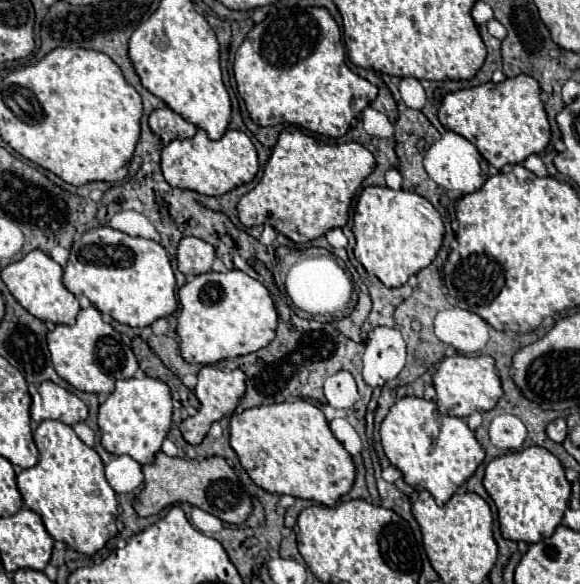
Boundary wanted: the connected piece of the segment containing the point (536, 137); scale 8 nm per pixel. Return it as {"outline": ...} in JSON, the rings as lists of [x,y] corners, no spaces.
{"outline":[[[528,75],[448,93],[440,105],[438,119],[446,129],[472,141],[480,155],[496,169],[524,163],[528,155],[540,153],[550,141],[550,125],[540,99],[540,85]]]}

